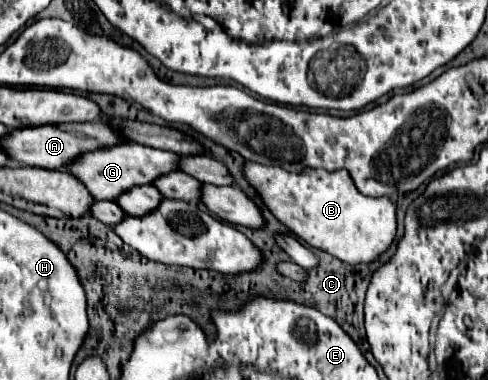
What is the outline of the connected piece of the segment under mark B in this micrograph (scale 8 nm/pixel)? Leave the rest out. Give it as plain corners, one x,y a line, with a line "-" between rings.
258,163
244,165
246,179
260,191
268,209
290,231
302,237
308,245
322,249
344,263
372,263
386,253
396,237
396,205
388,199
370,199
354,191
348,171
316,171
306,169
300,175
282,167
266,167

